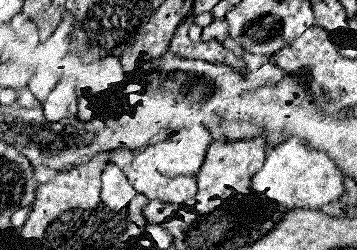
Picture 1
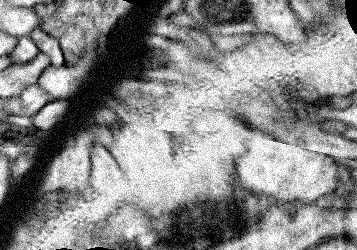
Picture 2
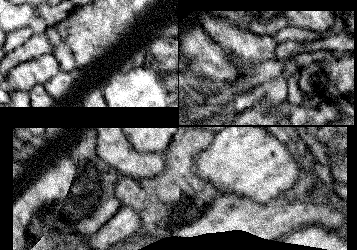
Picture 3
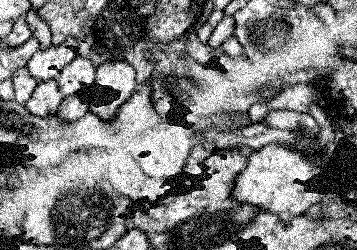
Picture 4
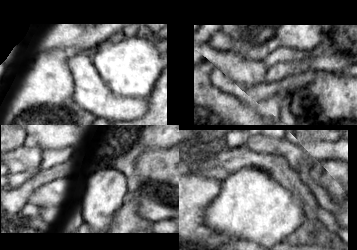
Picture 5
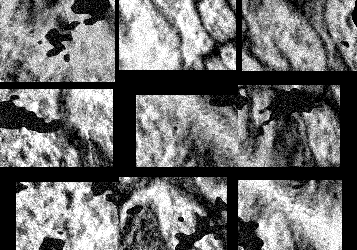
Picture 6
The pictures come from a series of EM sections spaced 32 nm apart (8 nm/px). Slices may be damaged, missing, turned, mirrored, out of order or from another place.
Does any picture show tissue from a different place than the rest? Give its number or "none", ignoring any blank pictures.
6

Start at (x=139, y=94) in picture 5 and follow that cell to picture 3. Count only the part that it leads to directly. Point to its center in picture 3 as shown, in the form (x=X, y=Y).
(x=136, y=102)

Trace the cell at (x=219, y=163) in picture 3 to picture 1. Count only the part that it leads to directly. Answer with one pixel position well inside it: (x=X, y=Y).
(x=300, y=179)

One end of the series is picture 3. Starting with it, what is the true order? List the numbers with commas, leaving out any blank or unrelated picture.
3, 5, 4, 2, 1

